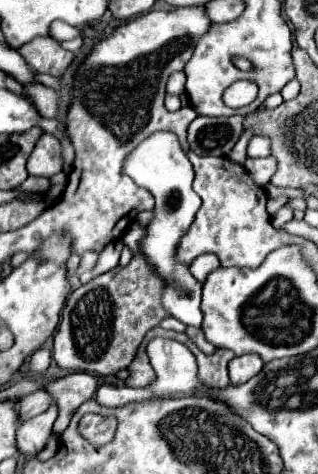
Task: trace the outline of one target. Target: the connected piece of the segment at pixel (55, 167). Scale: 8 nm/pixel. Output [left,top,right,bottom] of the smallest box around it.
[26,132,64,178]

